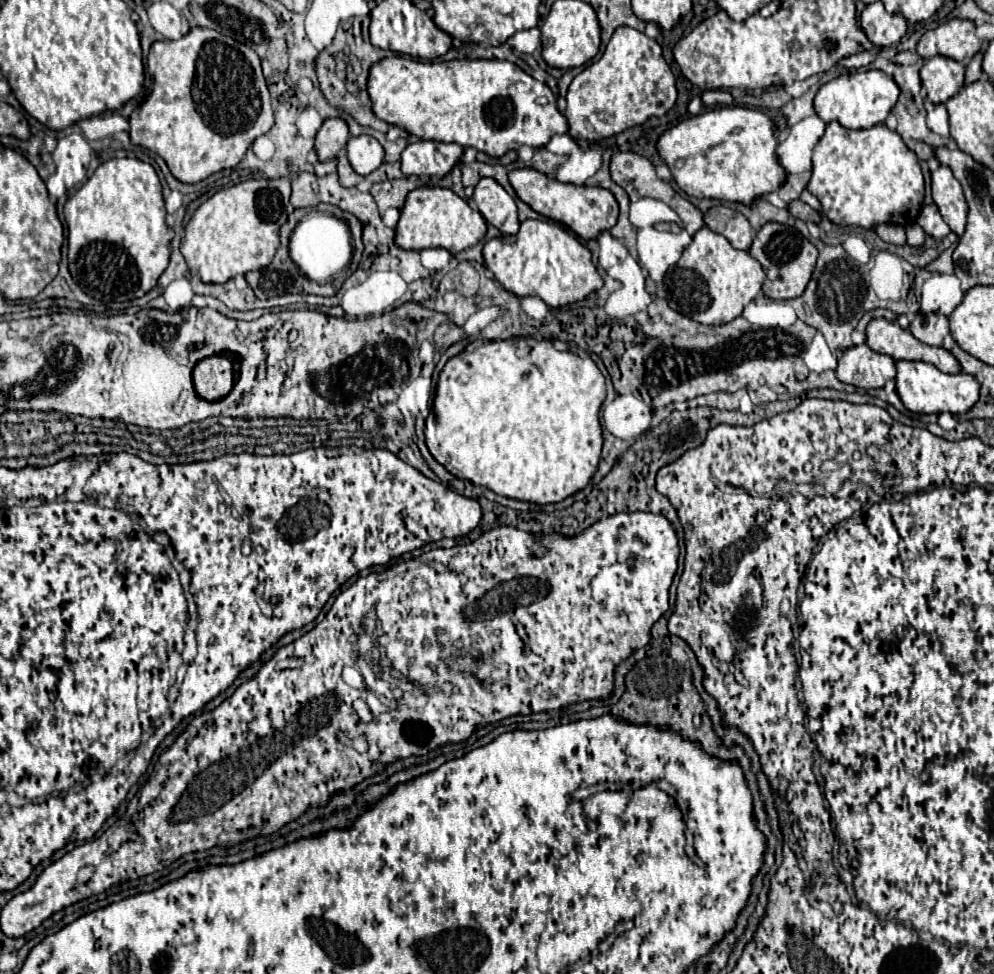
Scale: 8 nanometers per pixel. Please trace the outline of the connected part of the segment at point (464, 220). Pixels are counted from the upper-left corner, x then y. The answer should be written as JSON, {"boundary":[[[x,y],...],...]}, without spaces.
{"boundary":[[[418,187],[406,195],[406,203],[400,209],[400,221],[396,225],[396,245],[422,251],[430,247],[442,247],[450,253],[474,247],[486,235],[486,219],[458,197],[452,189],[442,187]]]}

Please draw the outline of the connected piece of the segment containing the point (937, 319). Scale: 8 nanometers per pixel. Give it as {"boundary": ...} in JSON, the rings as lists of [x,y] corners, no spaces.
{"boundary":[[[918,313],[910,323],[910,333],[928,345],[942,345],[948,333],[948,319],[944,315]]]}

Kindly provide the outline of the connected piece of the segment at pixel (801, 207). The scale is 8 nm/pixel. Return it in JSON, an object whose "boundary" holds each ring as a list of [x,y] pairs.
{"boundary":[[[792,201],[790,203],[790,213],[802,221],[812,221],[812,223],[820,223],[820,213],[814,211],[810,205],[806,205],[804,201]]]}

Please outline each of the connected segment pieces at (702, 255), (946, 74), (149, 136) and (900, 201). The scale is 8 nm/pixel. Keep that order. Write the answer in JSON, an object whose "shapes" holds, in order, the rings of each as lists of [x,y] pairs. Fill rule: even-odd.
{"shapes":[[[[702,227],[686,247],[680,261],[666,271],[664,285],[672,309],[702,325],[724,325],[740,317],[744,305],[762,291],[764,279],[764,269],[748,251],[734,249],[726,237]]],[[[936,55],[930,57],[920,69],[922,85],[928,89],[928,99],[932,103],[946,103],[964,87],[966,67],[954,59]]],[[[194,27],[178,41],[156,41],[150,49],[146,67],[147,70],[154,70],[154,89],[130,115],[130,139],[134,145],[142,145],[160,155],[168,163],[172,175],[182,183],[198,183],[216,171],[238,165],[254,139],[266,135],[274,127],[274,111],[270,105],[266,79],[262,75],[260,57],[254,49],[232,37],[212,29]],[[194,77],[196,105],[192,99]]],[[[832,121],[814,147],[812,179],[808,191],[822,203],[824,215],[836,225],[858,225],[872,229],[876,223],[912,225],[922,209],[924,179],[914,151],[886,125],[870,129],[844,129]]]]}

